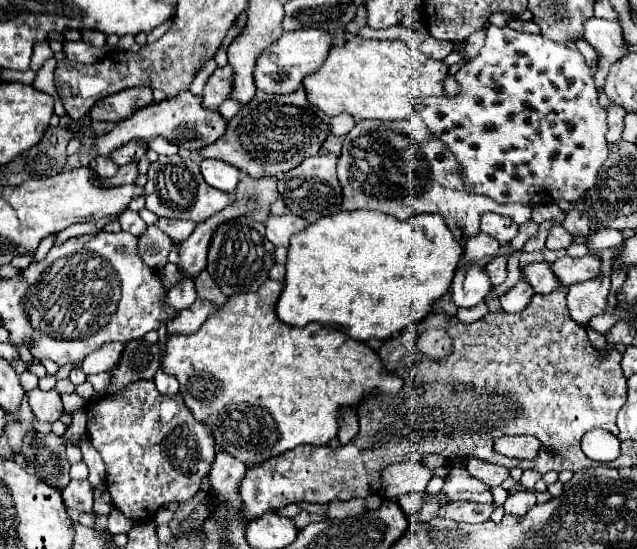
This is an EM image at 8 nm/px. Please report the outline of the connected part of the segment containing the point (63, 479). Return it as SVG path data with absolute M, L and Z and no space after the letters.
M30 430L22 438L22 456L38 478L56 486L58 490L62 490L70 482L66 444L54 432L42 434L38 430Z

